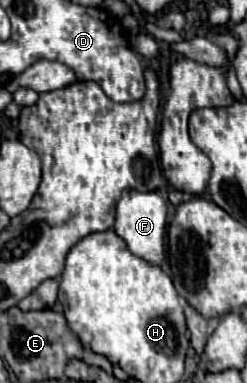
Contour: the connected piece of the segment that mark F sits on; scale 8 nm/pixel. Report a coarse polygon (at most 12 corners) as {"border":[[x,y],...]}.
{"border":[[124,189],[114,231],[154,265],[166,259],[167,202]]}

